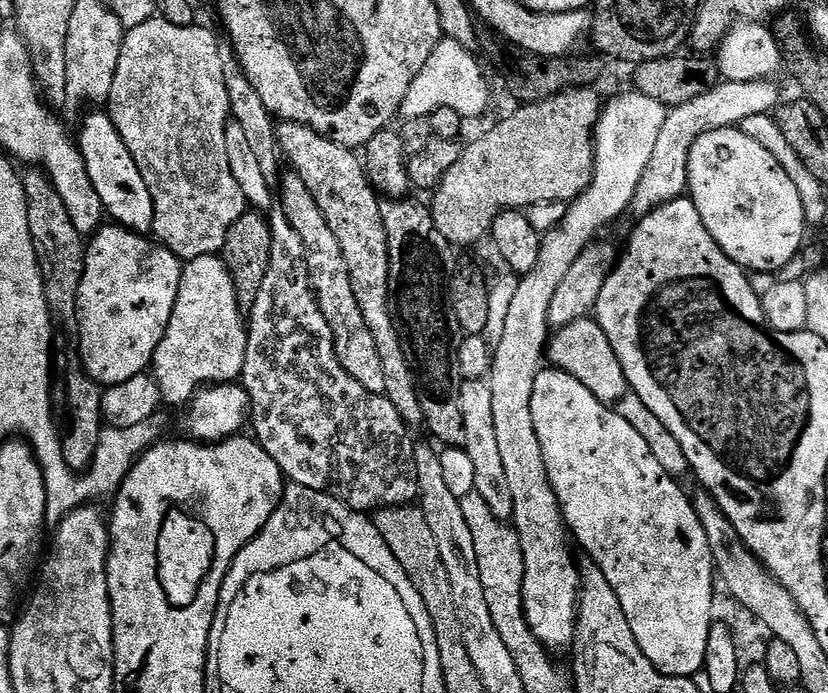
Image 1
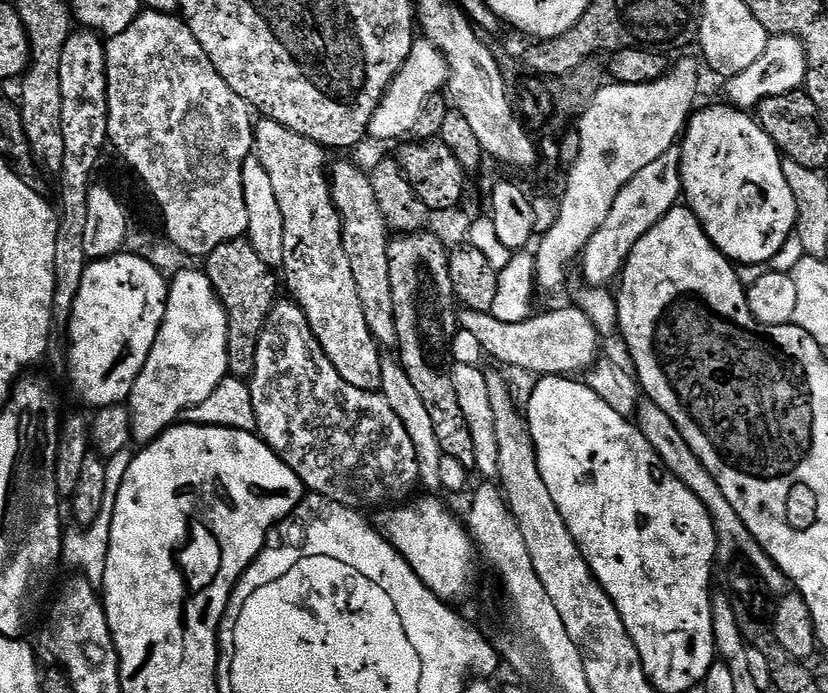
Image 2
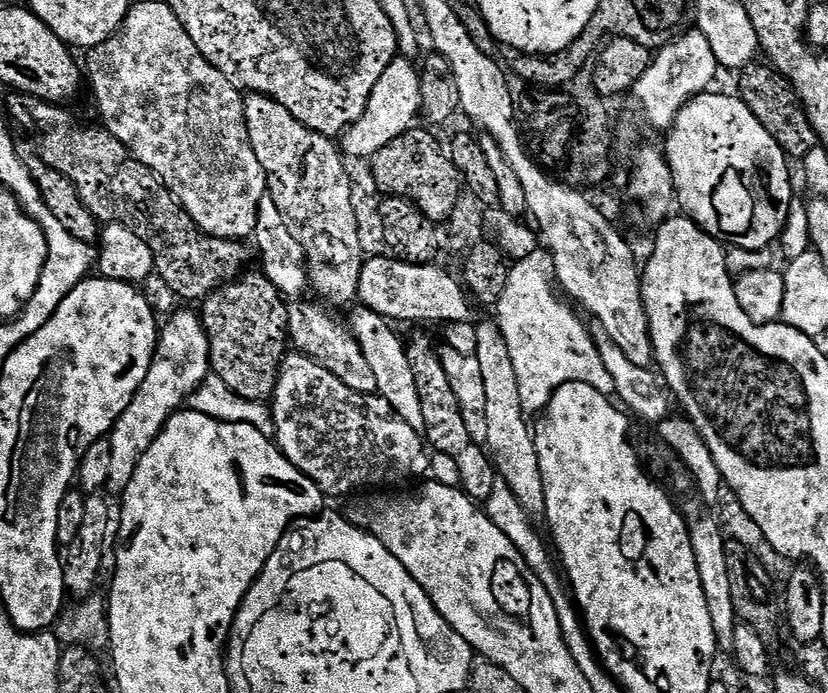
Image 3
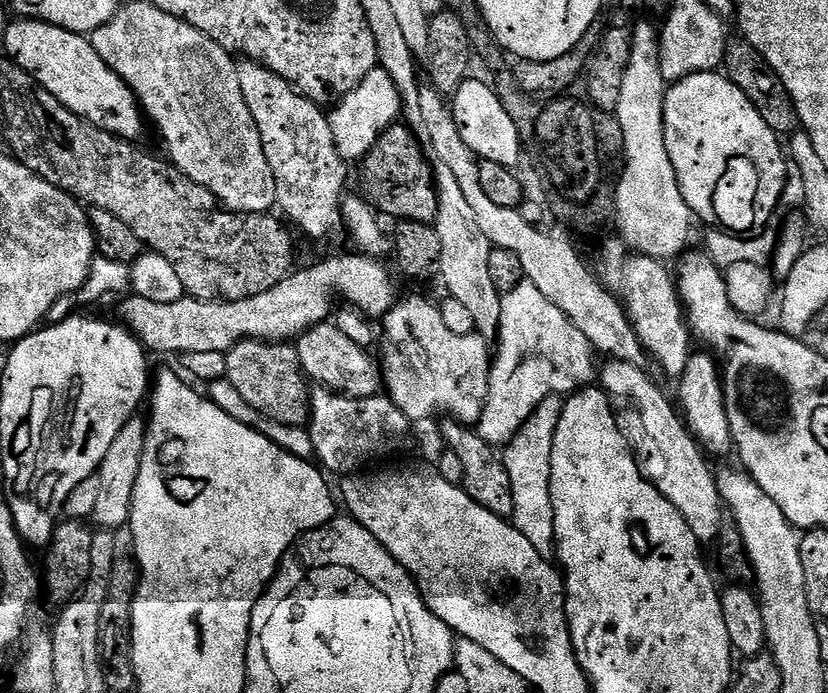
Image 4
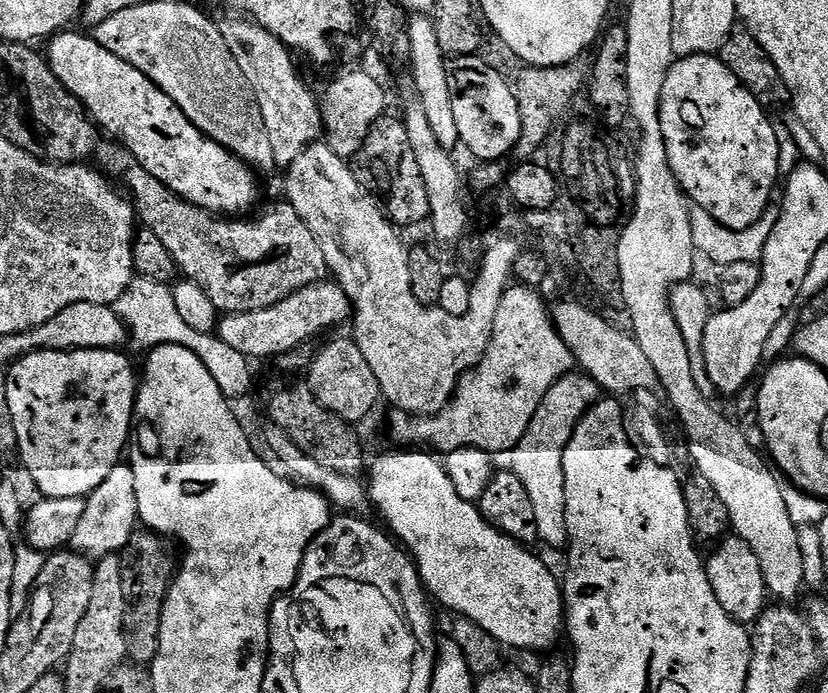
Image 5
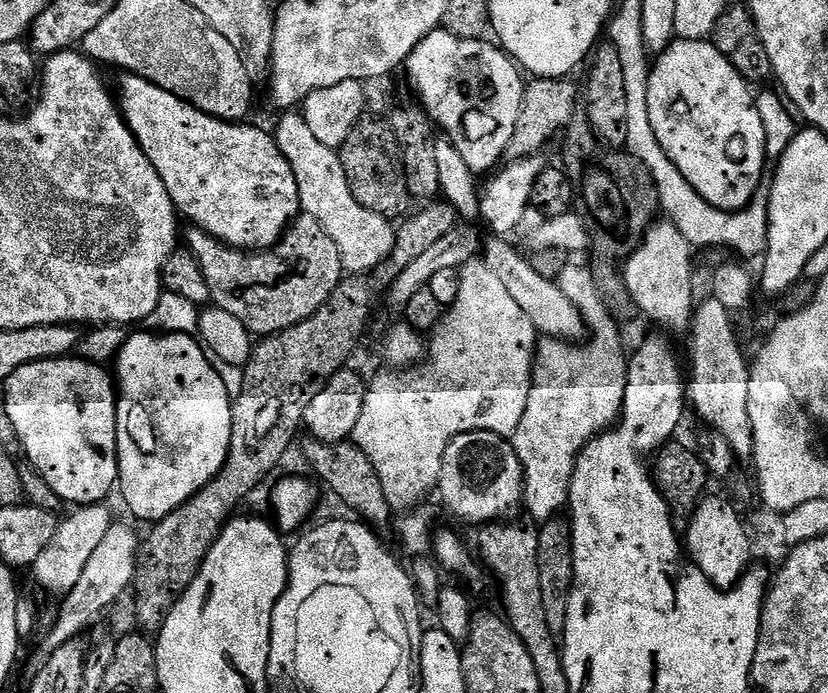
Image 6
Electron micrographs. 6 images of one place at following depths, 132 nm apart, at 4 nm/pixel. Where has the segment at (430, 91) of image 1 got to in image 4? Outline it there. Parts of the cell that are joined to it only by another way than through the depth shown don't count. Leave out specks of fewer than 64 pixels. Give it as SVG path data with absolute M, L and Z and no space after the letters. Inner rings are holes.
M376 67L362 78L360 85L339 97L333 112L327 113L328 125L334 134L334 146L345 162L363 161L368 151L375 146L376 139L393 124L402 112L400 95L386 70Z

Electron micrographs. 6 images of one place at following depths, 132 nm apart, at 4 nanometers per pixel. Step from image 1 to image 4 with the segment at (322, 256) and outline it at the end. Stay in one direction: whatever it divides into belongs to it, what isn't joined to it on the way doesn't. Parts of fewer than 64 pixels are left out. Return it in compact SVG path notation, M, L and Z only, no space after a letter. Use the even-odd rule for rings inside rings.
M252 60L237 63L236 73L242 98L254 118L254 126L258 126L266 162L270 162L274 174L276 208L288 215L289 225L297 224L312 240L324 240L341 231L340 206L346 195L344 183L349 165L334 146L325 109ZM323 323L310 329L295 341L294 347L300 359L300 371L313 385L328 388L350 400L365 400L381 391L382 376L373 357L371 360L365 349L350 342L350 338L346 338L346 334L339 332L335 326Z

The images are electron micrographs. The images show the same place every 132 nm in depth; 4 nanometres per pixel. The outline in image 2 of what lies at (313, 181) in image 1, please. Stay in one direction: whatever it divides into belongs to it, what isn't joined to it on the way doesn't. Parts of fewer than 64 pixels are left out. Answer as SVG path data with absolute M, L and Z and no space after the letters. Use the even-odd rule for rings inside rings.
M344 158L330 168L332 185L332 201L340 211L340 221L344 227L344 245L350 258L350 268L354 270L354 282L358 286L358 298L362 298L362 314L366 314L366 322L370 326L370 334L381 346L396 344L398 330L394 314L394 294L390 286L390 262L388 261L388 245L390 231L382 218L371 186L372 178Z

